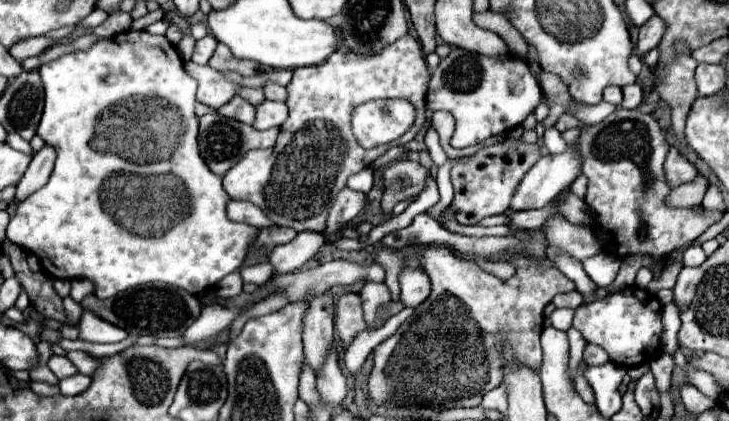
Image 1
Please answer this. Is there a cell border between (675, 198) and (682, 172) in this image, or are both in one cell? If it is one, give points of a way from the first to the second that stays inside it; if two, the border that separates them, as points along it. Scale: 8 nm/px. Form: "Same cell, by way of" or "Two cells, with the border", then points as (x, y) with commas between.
Two cells, with the border (673, 187), (678, 187), (682, 184), (690, 183), (699, 173)

